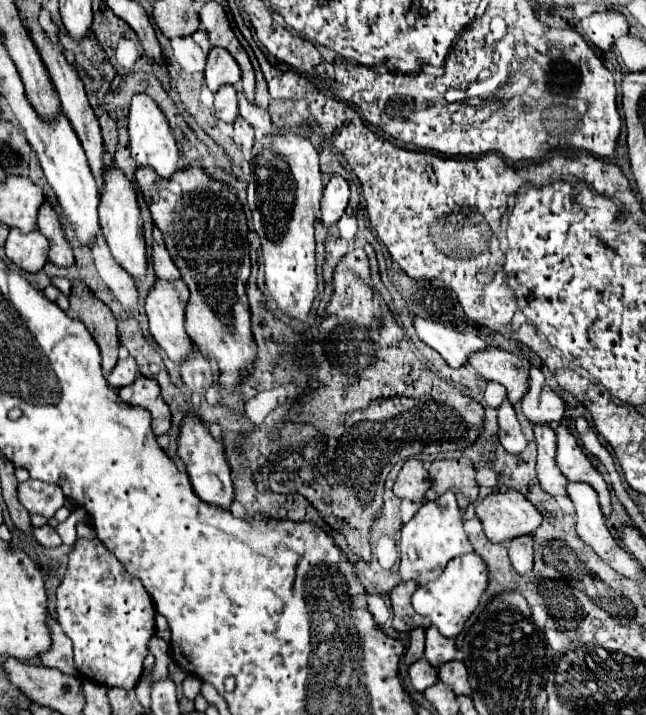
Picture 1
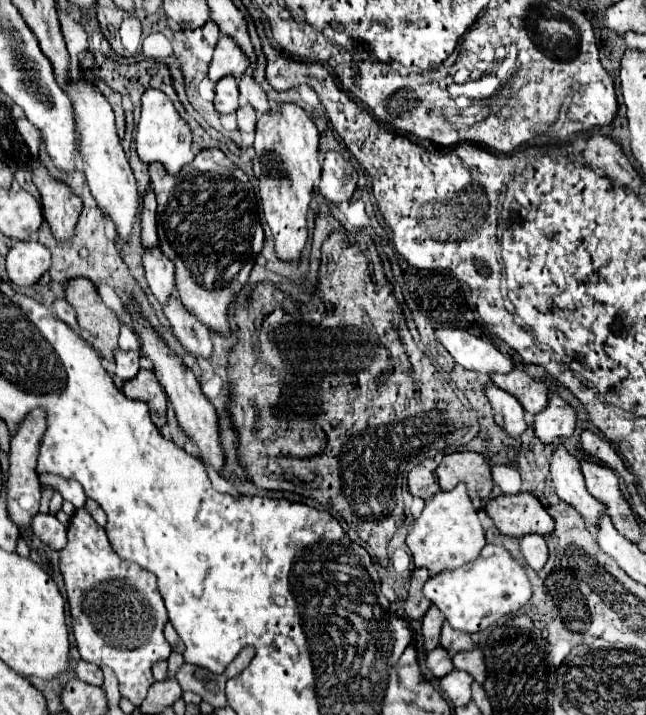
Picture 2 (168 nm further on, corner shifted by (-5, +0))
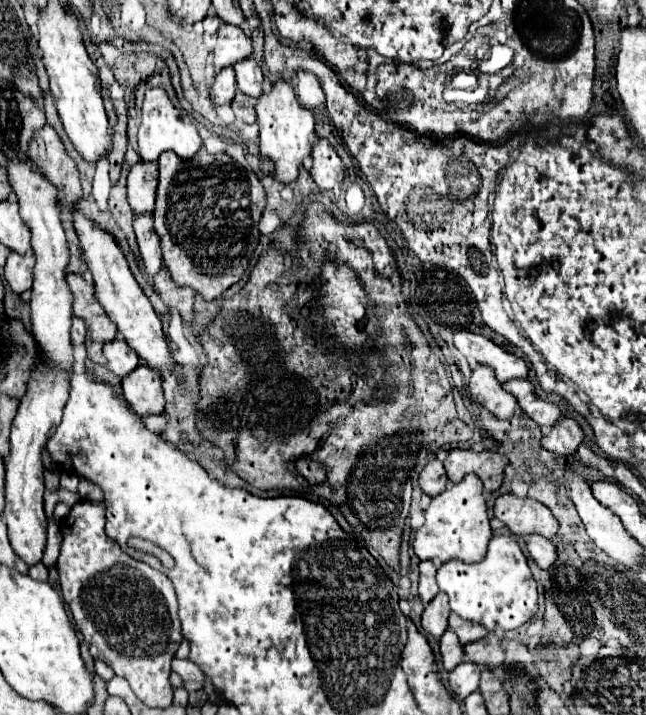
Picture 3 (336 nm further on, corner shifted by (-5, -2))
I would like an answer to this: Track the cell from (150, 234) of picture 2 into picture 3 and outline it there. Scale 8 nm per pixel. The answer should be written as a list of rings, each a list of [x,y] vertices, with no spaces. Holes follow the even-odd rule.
[[[140,161],[128,173],[128,203],[136,215],[154,211],[154,195],[158,185],[158,161]]]

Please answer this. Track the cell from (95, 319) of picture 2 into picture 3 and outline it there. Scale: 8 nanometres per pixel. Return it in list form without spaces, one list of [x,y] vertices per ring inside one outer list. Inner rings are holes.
[[[68,273],[66,279],[74,293],[74,315],[80,317],[88,329],[88,335],[86,335],[88,359],[98,365],[106,365],[102,345],[108,341],[114,341],[116,325],[114,321],[110,321],[102,305],[98,305],[92,283],[88,283],[82,275],[74,275],[74,273]]]

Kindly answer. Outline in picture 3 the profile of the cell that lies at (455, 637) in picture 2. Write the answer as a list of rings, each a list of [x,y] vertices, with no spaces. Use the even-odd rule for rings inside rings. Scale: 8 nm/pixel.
[[[456,613],[450,615],[450,629],[458,635],[462,645],[478,641],[478,639],[486,637],[486,633],[488,633],[486,629],[482,629],[482,625],[474,625],[474,621],[462,621]]]

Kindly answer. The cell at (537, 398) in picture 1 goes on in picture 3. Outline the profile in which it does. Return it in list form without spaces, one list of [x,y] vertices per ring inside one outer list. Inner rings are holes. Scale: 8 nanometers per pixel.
[[[562,417],[550,429],[550,433],[542,437],[542,447],[558,457],[572,457],[582,441],[584,441],[584,431],[580,429],[580,425],[570,417]]]

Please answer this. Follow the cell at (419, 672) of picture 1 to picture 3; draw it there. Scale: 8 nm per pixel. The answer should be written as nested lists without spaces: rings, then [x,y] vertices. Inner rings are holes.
[[[446,629],[446,633],[440,637],[440,655],[442,655],[442,663],[446,671],[452,671],[458,663],[464,661],[464,653],[462,653],[462,645],[458,641],[458,635],[452,629]]]

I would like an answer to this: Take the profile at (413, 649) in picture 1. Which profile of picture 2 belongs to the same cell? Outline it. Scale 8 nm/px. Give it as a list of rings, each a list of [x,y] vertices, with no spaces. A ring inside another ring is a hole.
[[[432,605],[422,619],[422,637],[424,637],[424,651],[426,653],[430,653],[432,649],[438,647],[442,623],[444,623],[444,615],[438,611],[438,607]]]

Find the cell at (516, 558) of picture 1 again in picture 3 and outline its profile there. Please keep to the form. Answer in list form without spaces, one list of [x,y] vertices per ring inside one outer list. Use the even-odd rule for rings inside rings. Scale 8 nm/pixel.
[[[532,535],[528,539],[528,551],[540,569],[550,569],[558,557],[556,545],[542,535]]]

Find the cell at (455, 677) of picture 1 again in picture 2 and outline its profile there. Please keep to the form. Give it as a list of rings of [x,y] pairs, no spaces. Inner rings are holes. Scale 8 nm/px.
[[[474,649],[474,651],[462,651],[458,655],[452,657],[454,669],[462,669],[468,675],[472,675],[472,679],[476,683],[482,683],[486,679],[486,667],[482,661],[482,651]]]

